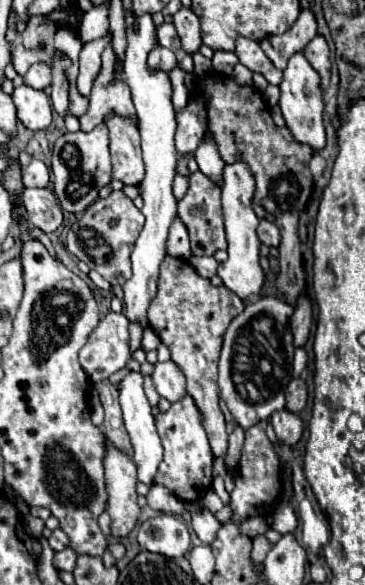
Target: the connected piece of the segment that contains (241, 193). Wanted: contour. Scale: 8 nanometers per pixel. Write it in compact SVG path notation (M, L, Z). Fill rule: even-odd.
M237 160L233 164L225 164L223 168L223 214L225 214L225 228L227 228L227 242L229 242L229 258L225 264L219 264L217 274L225 282L229 290L237 296L247 300L251 294L259 294L263 286L263 270L259 266L259 238L255 228L259 224L257 214L253 212L253 194L255 194L255 176L249 170L247 162Z

